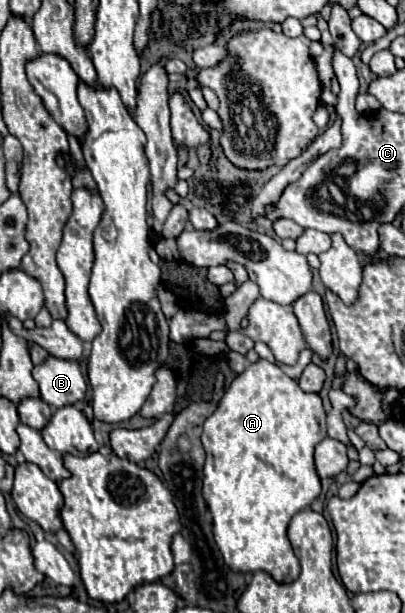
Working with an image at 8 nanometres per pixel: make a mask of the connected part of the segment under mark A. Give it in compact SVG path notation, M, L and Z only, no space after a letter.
M260 358L258 362L250 364L242 374L238 374L234 378L234 382L228 386L228 390L224 392L218 408L214 410L214 414L204 422L204 434L202 434L202 444L204 444L204 450L206 450L206 464L204 464L204 486L202 486L202 492L204 492L204 498L206 498L206 504L212 512L212 522L214 522L214 540L224 556L224 562L236 570L236 572L256 572L256 570L266 570L276 582L292 582L298 578L300 574L300 560L298 556L294 554L292 546L290 546L290 540L286 536L286 528L288 528L288 522L290 518L304 510L306 506L310 506L310 502L314 498L318 498L320 494L320 478L314 470L314 446L326 438L326 412L322 408L322 400L318 394L310 394L310 392L304 392L296 380L292 380L290 376L286 376L282 372L282 368L276 364L276 362L268 362L264 358Z

